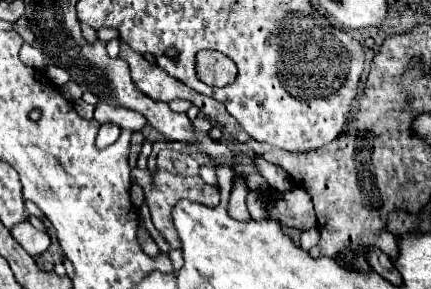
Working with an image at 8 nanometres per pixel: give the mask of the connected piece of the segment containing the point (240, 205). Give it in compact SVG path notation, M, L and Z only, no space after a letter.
M236 178L232 192L230 192L230 200L228 200L228 214L234 220L250 220L250 212L246 208L246 194L248 194L248 186L244 182L244 178Z

